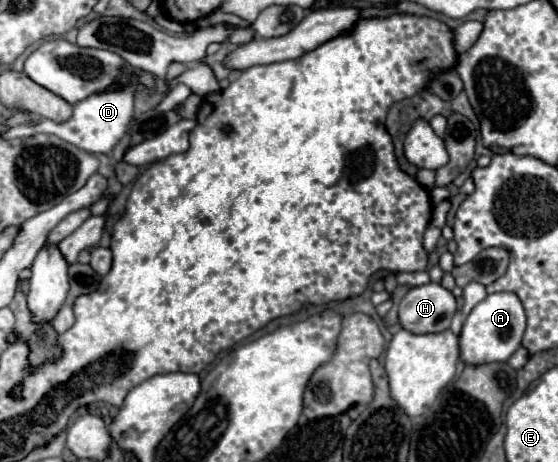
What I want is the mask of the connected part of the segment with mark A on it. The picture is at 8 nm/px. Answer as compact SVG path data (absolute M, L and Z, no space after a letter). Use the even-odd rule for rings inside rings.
M497 292L489 294L483 302L479 302L469 318L463 324L463 330L459 334L459 352L461 360L471 366L491 364L491 362L507 362L509 356L521 346L523 332L525 332L525 308L513 292Z

